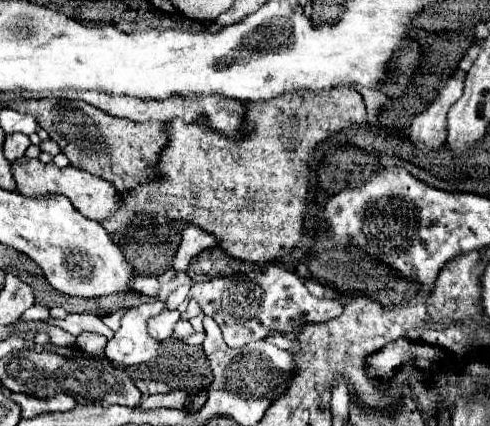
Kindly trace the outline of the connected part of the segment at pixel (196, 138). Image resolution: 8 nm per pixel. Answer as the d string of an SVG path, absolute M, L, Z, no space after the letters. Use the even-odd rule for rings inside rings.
M341 86L329 92L291 92L281 98L265 102L245 102L247 104L247 122L253 128L253 134L241 142L223 138L221 134L203 126L203 122L187 124L183 120L169 122L169 144L159 156L157 170L161 178L155 182L141 184L133 194L123 194L123 204L117 214L103 222L103 228L109 232L121 232L131 226L139 226L141 218L137 216L163 216L167 222L187 222L193 226L211 232L221 250L229 256L251 262L251 264L269 264L281 256L291 254L293 248L301 244L303 238L303 216L305 216L305 196L309 190L309 160L315 146L329 136L347 130L351 124L365 124L367 110L359 92L351 86Z

